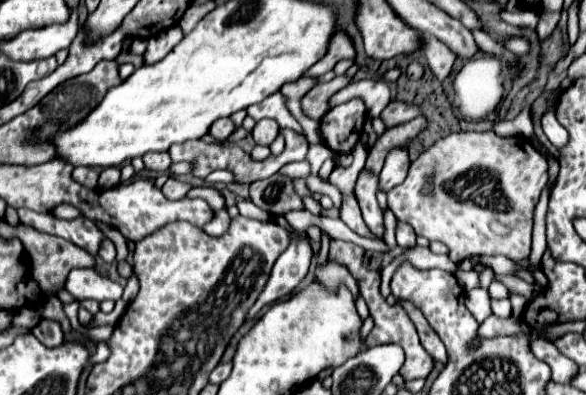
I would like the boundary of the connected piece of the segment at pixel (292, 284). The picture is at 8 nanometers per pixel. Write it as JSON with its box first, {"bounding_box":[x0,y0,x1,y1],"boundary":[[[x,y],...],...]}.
{"bounding_box":[248,217,312,321],"boundary":[[[274,217],[274,219],[278,221],[278,225],[284,225],[288,231],[296,233],[300,239],[290,243],[290,247],[274,263],[270,279],[268,279],[264,291],[260,293],[260,297],[256,299],[252,309],[248,311],[248,321],[256,319],[262,307],[266,307],[266,305],[270,305],[270,303],[274,303],[274,301],[278,301],[278,299],[282,299],[286,295],[292,295],[298,289],[300,281],[306,277],[310,261],[312,261],[312,249],[308,245],[306,233],[292,229],[286,223],[284,217]]]}

